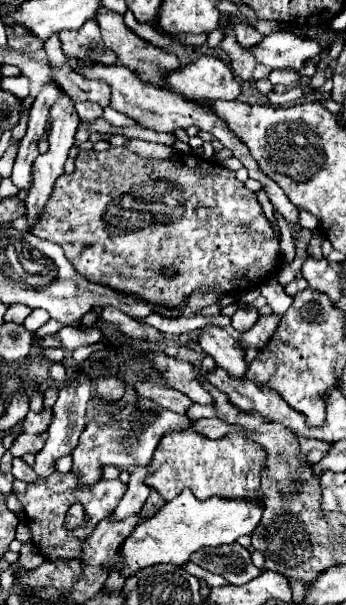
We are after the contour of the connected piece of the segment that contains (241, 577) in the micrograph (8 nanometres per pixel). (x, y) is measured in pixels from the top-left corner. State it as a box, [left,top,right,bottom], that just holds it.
[194,542,260,586]

